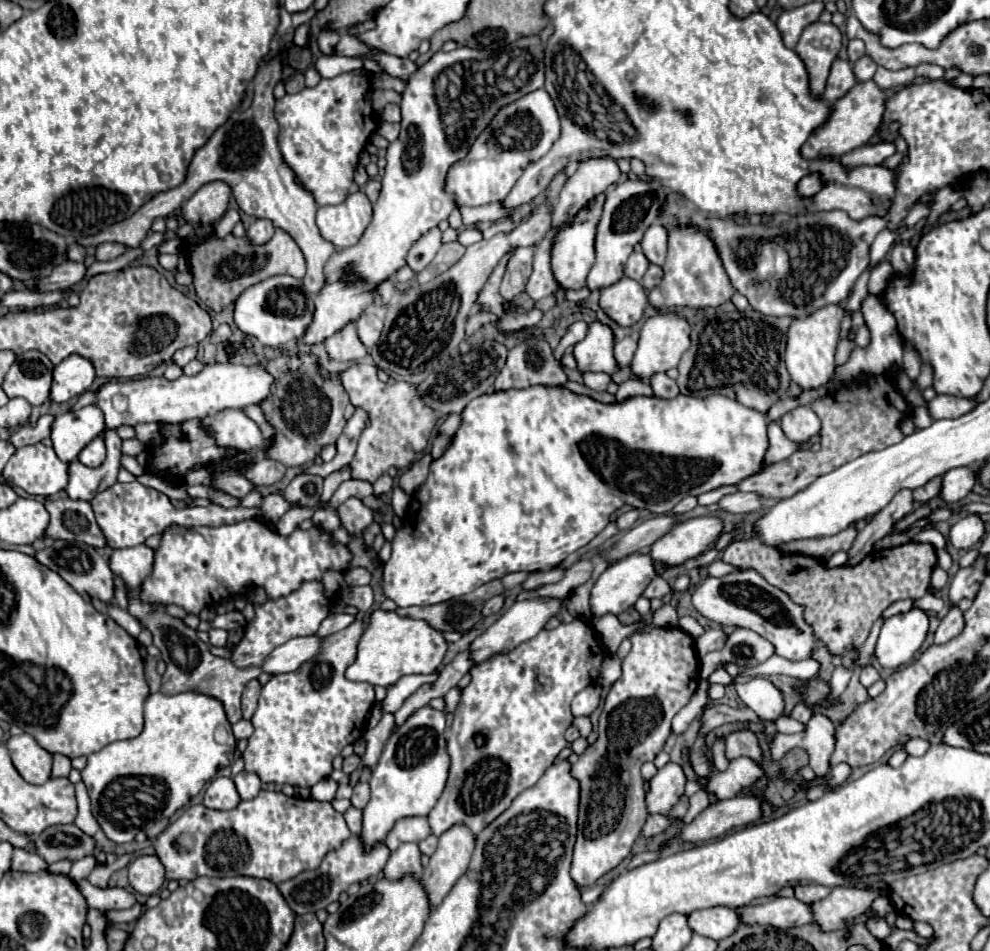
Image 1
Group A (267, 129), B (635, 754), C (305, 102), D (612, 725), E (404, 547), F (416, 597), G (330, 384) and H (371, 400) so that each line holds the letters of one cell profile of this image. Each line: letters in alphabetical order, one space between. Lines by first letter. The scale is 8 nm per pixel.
A
B D
C
E F
G
H

